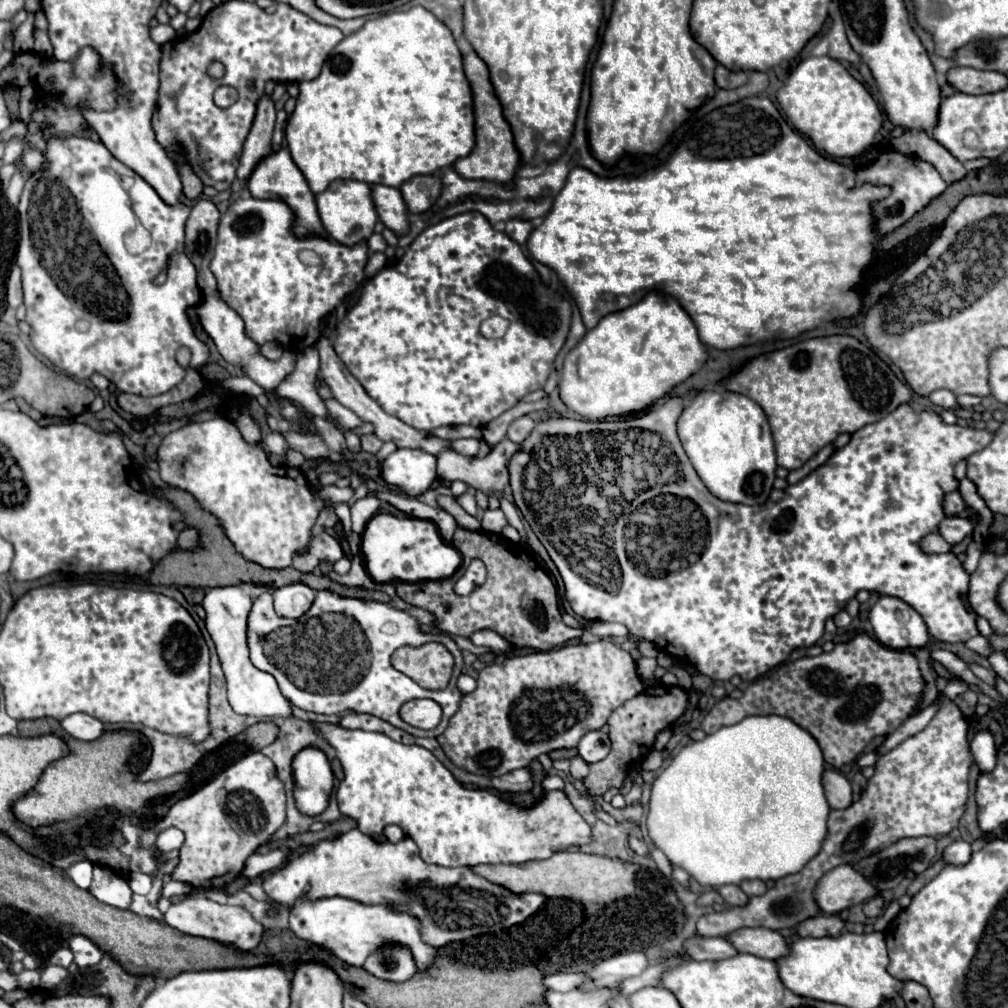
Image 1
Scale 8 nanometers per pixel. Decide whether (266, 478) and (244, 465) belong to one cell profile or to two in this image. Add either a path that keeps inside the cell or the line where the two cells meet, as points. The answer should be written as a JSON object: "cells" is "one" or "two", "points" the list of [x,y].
{"cells":"one","points":[[259,481]]}

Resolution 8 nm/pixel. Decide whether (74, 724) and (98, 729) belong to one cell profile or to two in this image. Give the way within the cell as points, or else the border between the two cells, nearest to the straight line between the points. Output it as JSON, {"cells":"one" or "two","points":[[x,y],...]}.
{"cells":"one","points":[[86,726]]}

